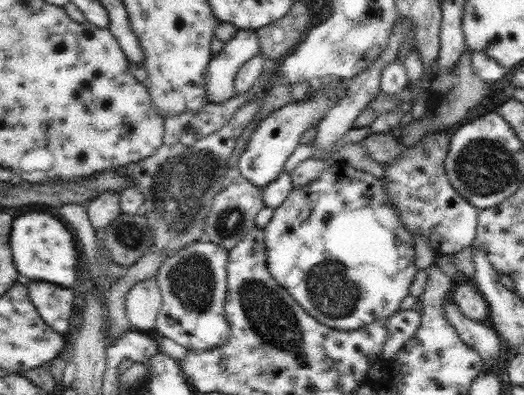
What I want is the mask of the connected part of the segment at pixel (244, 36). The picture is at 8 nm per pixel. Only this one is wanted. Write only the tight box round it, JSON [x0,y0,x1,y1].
[205,29,260,103]

